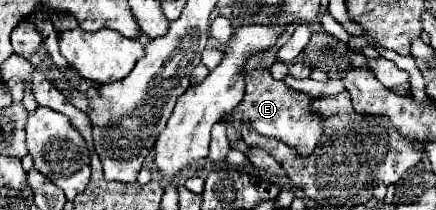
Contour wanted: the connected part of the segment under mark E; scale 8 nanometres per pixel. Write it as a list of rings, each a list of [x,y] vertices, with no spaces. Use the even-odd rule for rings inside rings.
[[[246,70],[244,72],[244,82],[246,82],[246,94],[242,104],[236,106],[236,112],[230,112],[228,116],[222,116],[222,124],[234,130],[240,130],[242,126],[254,128],[258,134],[266,138],[280,140],[288,144],[296,156],[306,158],[314,152],[322,128],[324,128],[324,118],[312,108],[314,100],[310,94],[298,92],[294,88],[288,88],[284,82],[274,80],[268,70]]]

